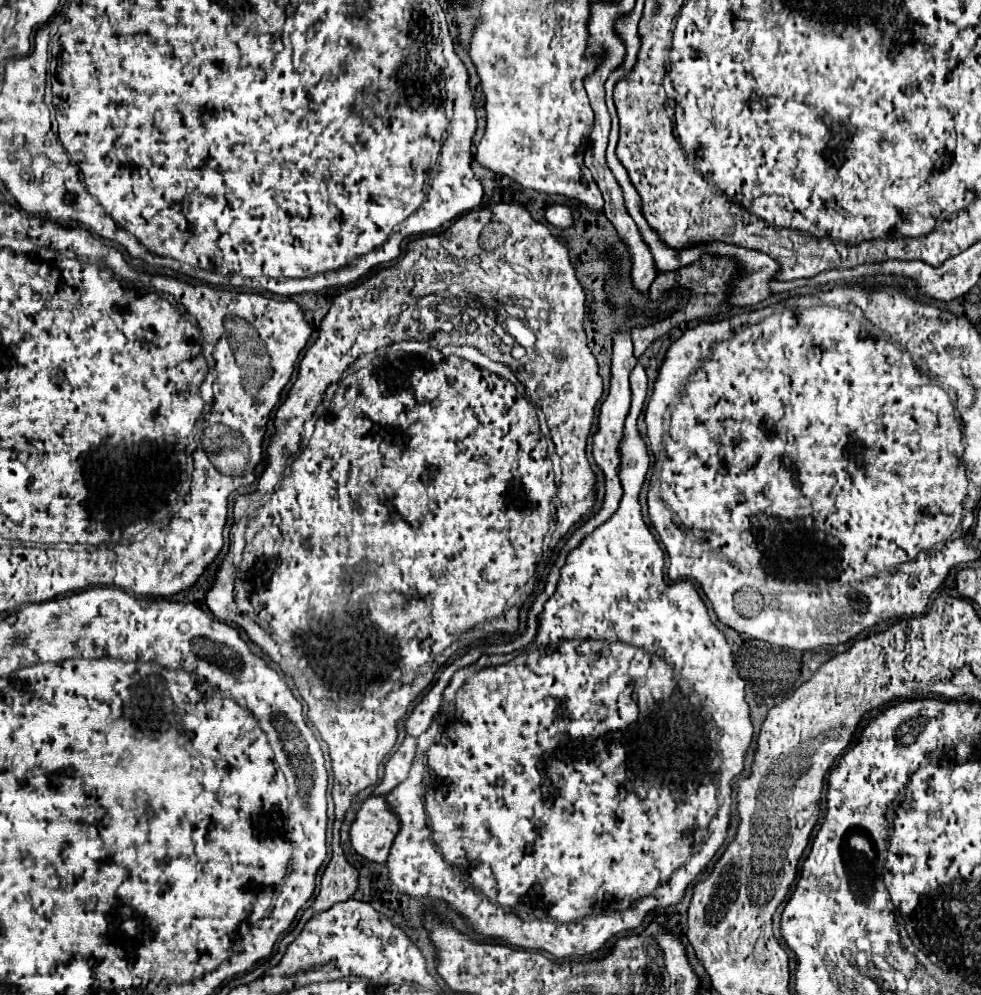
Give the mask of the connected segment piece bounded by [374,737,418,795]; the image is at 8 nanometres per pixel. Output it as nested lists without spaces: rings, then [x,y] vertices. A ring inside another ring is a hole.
[[[406,737],[402,741],[402,745],[396,749],[396,753],[388,759],[386,769],[384,769],[384,779],[374,789],[374,795],[386,795],[400,781],[404,781],[408,777],[408,771],[412,769],[412,763],[414,763],[414,757],[416,757],[416,745],[418,745],[416,737]]]

